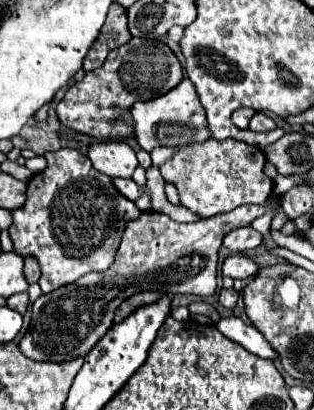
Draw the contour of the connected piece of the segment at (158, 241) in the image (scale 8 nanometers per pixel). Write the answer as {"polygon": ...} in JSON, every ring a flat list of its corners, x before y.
{"polygon":[[271,194,263,204,243,204,231,212,217,214,191,224,181,224,159,212,143,212,135,222,129,222,115,264,99,274,85,274,73,286,63,286,51,294,43,294,33,304,29,332,19,342,19,350,39,362,69,362,85,356,103,334,113,326,115,308,131,294,155,290,161,294,197,294,211,296,217,288,217,252,227,232,251,222,275,208,281,198]]}

